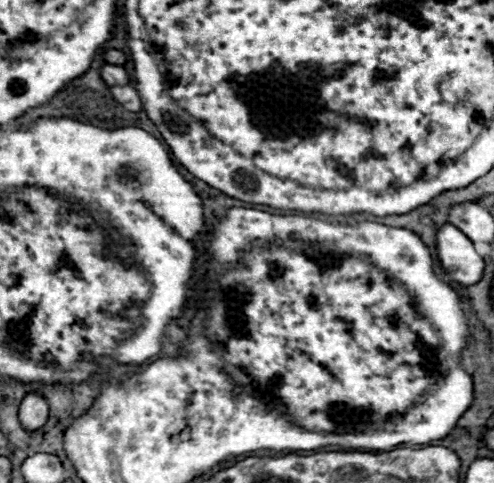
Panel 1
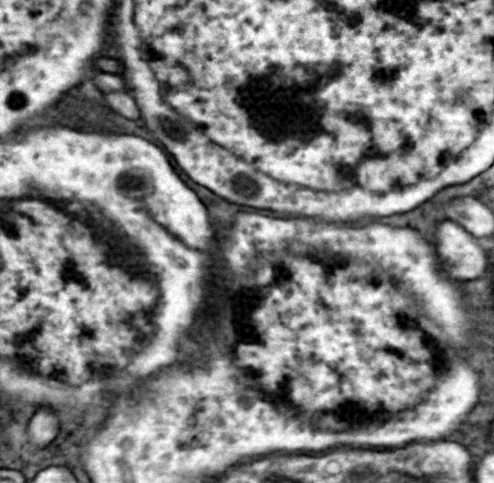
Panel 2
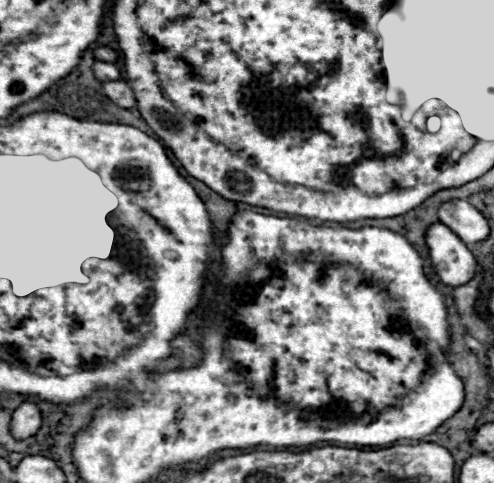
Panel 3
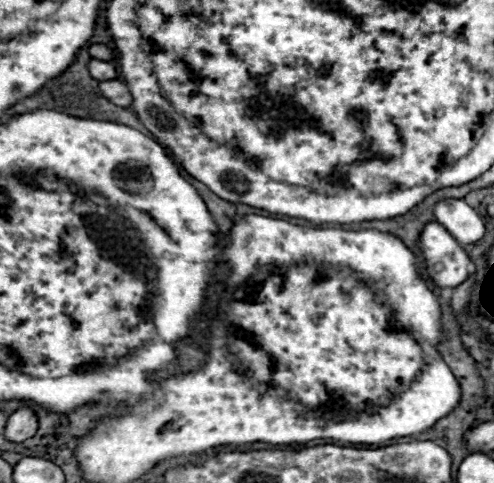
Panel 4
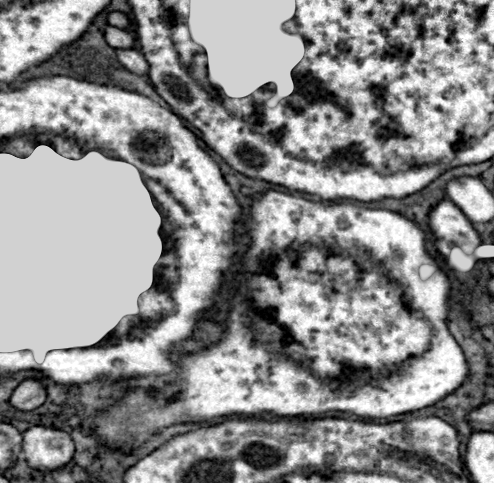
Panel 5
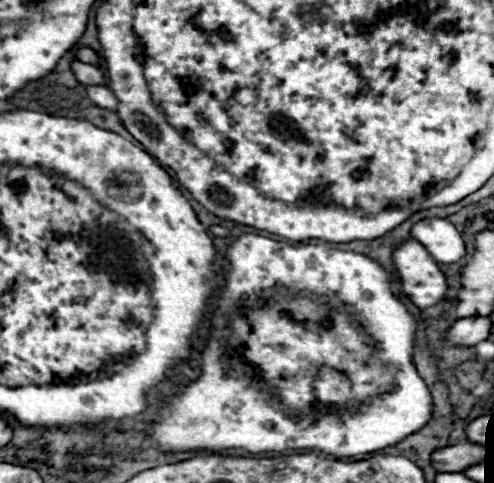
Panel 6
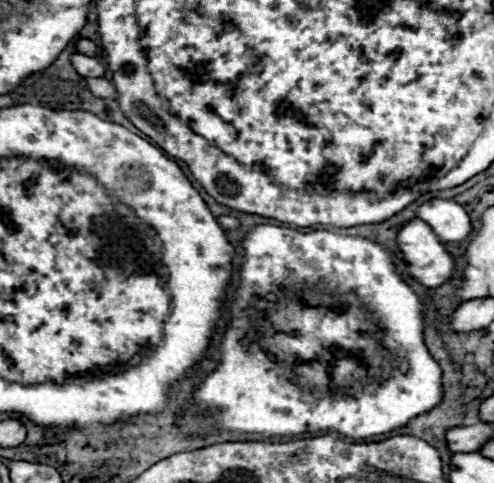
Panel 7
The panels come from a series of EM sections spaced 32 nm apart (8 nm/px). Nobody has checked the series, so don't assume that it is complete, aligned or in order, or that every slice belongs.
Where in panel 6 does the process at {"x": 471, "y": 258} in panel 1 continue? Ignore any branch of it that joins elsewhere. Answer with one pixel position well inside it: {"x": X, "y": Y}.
{"x": 424, "y": 282}

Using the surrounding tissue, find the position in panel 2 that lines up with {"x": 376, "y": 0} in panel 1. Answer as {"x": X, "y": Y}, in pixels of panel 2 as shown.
{"x": 372, "y": 0}

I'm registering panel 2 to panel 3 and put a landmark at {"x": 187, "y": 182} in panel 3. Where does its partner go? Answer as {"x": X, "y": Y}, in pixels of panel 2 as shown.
{"x": 190, "y": 188}

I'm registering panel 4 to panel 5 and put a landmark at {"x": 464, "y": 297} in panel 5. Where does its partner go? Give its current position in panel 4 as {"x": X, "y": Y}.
{"x": 449, "y": 319}

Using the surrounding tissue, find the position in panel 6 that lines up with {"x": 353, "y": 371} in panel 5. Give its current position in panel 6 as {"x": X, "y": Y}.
{"x": 323, "y": 411}

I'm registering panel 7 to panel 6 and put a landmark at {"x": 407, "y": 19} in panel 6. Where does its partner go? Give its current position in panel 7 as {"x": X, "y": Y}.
{"x": 410, "y": 1}

